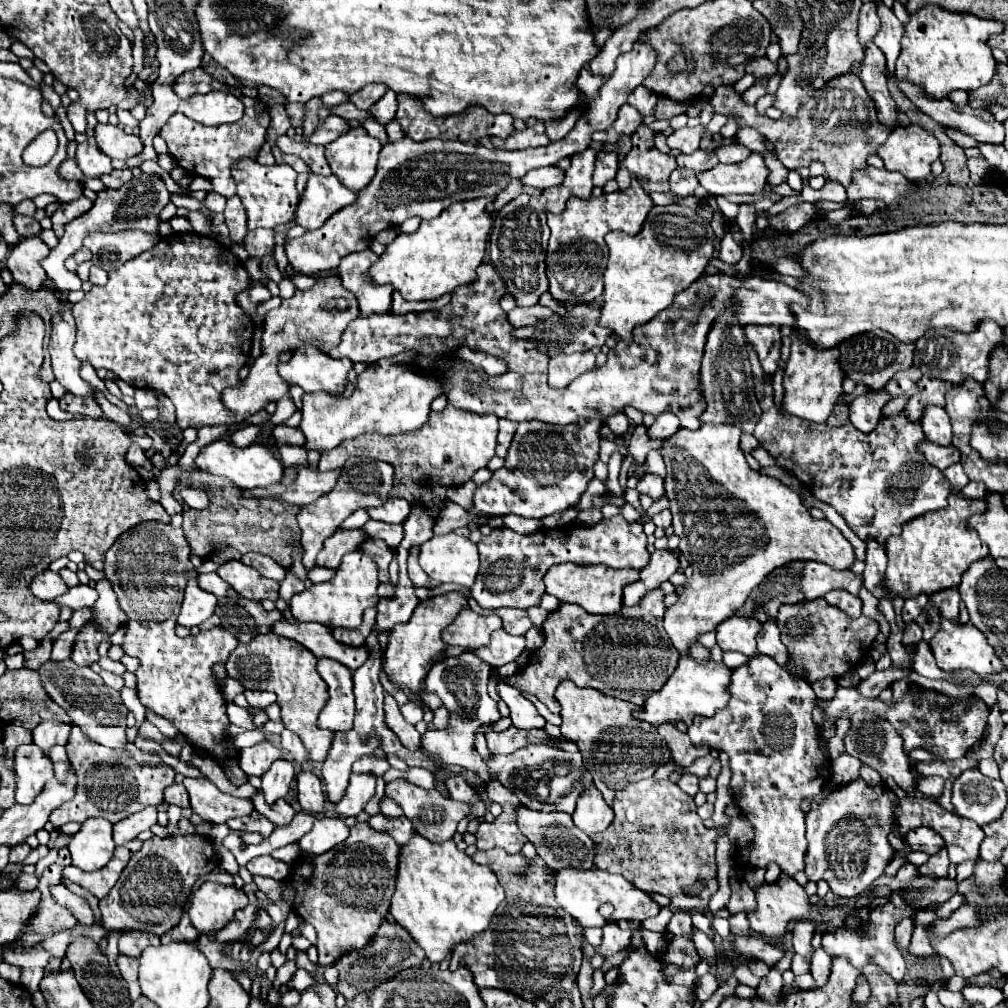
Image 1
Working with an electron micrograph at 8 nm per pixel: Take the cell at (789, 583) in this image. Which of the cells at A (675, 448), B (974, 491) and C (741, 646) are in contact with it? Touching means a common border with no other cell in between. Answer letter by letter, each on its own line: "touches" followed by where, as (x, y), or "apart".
A: touches (750, 593)
B: apart
C: touches (742, 616)

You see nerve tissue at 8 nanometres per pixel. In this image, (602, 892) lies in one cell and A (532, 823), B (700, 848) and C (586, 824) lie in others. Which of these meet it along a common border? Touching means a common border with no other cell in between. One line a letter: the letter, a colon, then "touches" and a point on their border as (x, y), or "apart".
A: touches (571, 868)
B: touches (624, 877)
C: apart

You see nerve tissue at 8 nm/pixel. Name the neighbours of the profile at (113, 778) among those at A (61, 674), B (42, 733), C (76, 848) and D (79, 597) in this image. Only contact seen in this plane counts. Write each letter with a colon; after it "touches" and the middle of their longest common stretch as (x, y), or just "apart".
A: touches (117, 749)
B: touches (68, 738)
C: touches (100, 817)
D: apart

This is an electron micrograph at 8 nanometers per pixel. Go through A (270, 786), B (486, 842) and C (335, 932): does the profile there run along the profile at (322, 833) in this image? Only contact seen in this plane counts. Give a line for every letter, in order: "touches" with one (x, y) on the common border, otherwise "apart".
A: apart
B: apart
C: touches (331, 847)

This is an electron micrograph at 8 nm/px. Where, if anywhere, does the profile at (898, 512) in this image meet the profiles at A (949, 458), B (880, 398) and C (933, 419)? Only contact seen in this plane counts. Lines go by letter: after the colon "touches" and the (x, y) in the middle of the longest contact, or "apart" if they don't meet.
A: touches (926, 458)
B: touches (856, 427)
C: touches (922, 430)

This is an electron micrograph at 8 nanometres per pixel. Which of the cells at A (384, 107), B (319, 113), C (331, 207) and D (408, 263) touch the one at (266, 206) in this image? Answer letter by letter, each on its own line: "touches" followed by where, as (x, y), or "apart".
A: apart
B: apart
C: touches (296, 208)
D: apart

